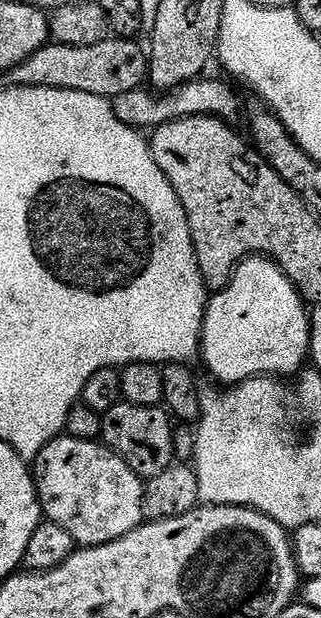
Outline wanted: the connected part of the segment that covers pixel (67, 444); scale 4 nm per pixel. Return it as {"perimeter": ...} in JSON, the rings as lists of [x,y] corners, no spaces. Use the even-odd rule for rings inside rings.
{"perimeter":[[[60,434],[50,440],[37,457],[37,487],[46,519],[69,530],[76,545],[85,548],[96,548],[98,544],[108,544],[127,536],[145,520],[144,481],[102,442],[82,440],[70,434]]]}

